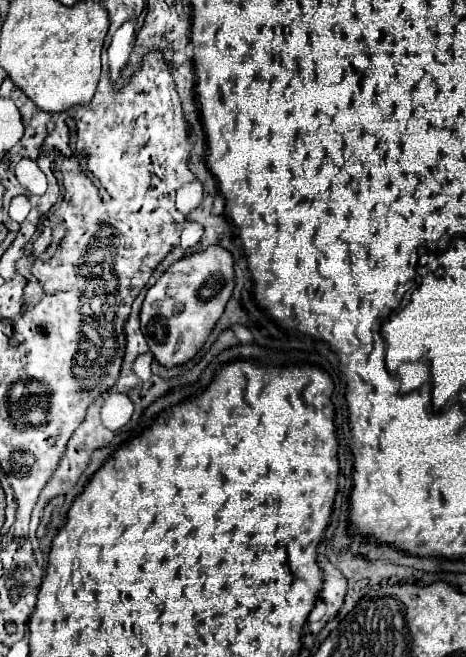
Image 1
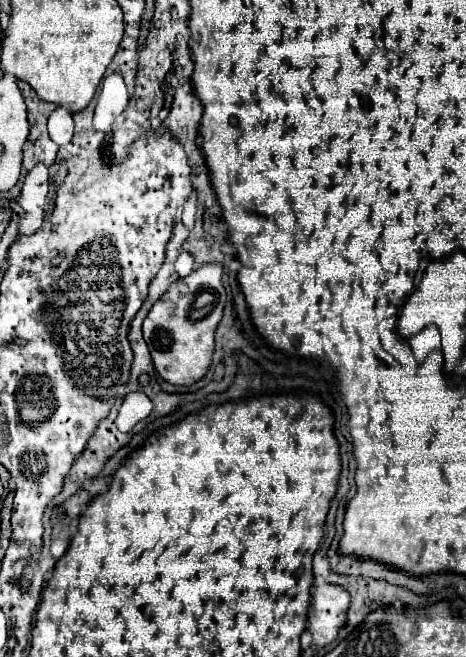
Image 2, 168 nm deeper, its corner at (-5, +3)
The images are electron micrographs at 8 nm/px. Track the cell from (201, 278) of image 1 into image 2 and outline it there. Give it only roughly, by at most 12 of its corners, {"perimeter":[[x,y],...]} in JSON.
{"perimeter":[[203,265],[153,305],[157,375],[193,385],[211,365],[223,267]]}

